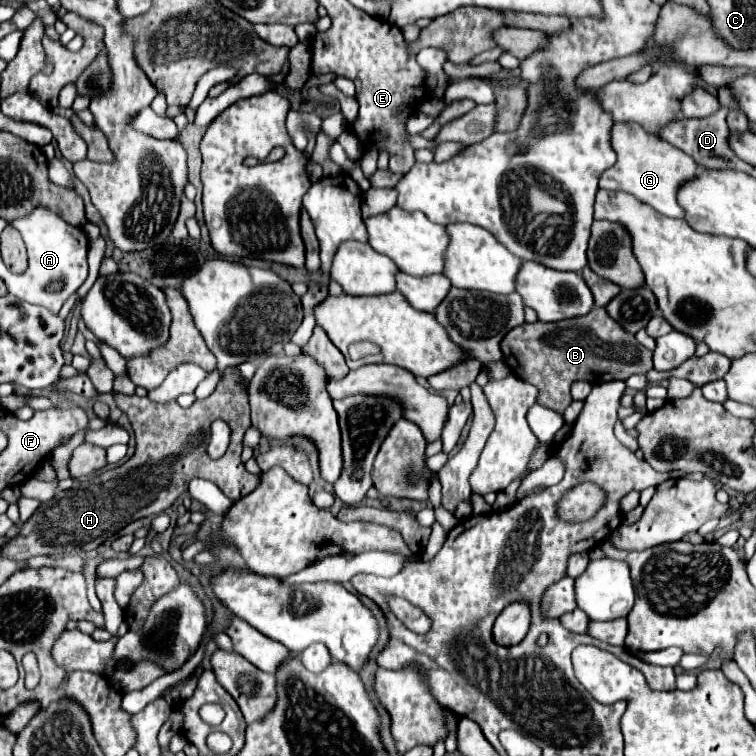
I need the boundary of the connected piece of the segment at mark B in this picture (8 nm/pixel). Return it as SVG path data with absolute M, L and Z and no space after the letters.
M594 307L578 319L524 323L514 327L502 339L500 347L510 371L540 389L538 403L560 415L572 403L570 387L574 381L588 381L592 385L614 379L626 381L630 375L646 373L652 367L652 353L642 347L634 335L626 333L602 307Z

